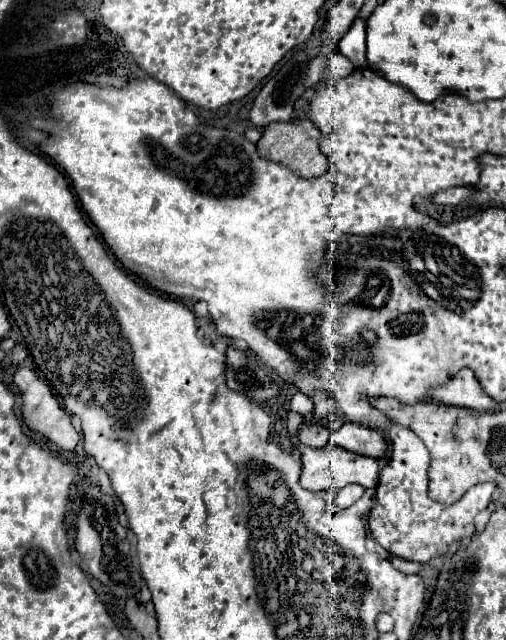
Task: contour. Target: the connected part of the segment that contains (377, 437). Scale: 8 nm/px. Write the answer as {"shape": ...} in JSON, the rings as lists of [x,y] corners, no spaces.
{"shape":[[[346,422],[338,432],[332,434],[332,442],[336,442],[338,446],[362,454],[362,456],[370,456],[380,460],[386,454],[386,440],[380,432]]]}

